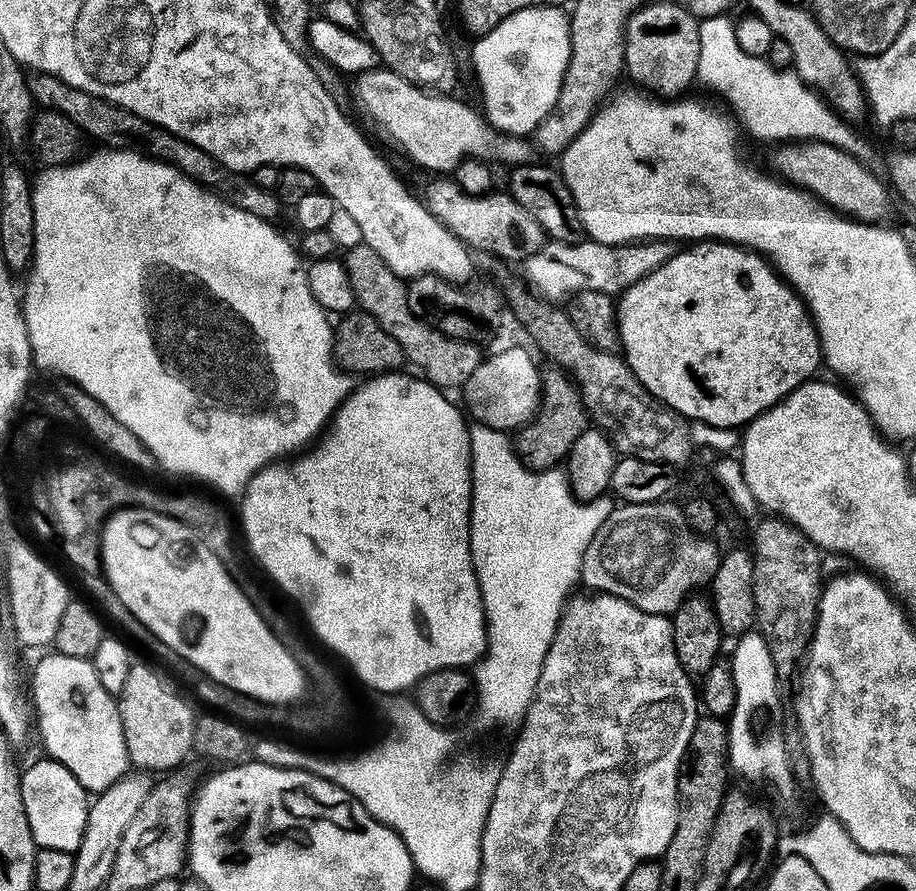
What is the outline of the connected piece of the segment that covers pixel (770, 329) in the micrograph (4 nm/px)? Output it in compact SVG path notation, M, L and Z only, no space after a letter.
M702 240L685 248L688 248L685 252L673 251L662 266L658 266L653 272L619 293L616 321L620 327L622 355L628 362L628 369L638 378L638 382L642 382L645 390L685 420L708 423L712 427L740 430L753 418L775 406L779 400L786 399L798 385L808 383L819 373L816 371L822 368L820 335L816 333L816 324L808 311L808 305L760 253L753 252L751 248L741 248L739 244L729 244L727 240Z

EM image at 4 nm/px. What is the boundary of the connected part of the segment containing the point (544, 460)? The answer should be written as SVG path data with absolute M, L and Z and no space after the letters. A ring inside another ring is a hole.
M547 367L539 369L542 389L539 411L514 436L516 455L534 472L545 472L548 468L563 465L574 442L578 442L580 435L590 427L590 417L584 409L576 381L563 368Z

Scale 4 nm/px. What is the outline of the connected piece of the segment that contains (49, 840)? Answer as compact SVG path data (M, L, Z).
M51 758L43 759L36 761L26 770L23 769L21 773L23 810L37 847L74 854L85 832L90 796L64 764Z

